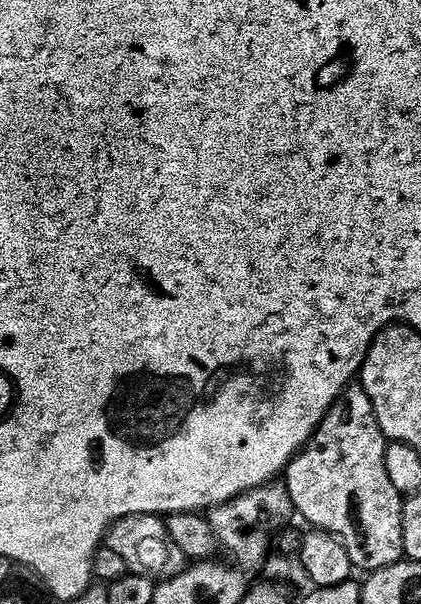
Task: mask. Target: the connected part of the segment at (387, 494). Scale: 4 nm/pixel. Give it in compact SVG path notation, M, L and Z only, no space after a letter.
M351 383L330 405L322 422L314 429L305 445L295 453L285 467L284 484L293 512L307 522L307 526L331 533L348 551L348 559L355 570L369 571L388 567L403 560L402 552L402 502L403 494L392 485L384 467L387 439L376 423L372 403L361 384Z

